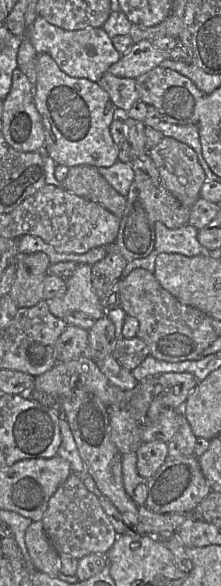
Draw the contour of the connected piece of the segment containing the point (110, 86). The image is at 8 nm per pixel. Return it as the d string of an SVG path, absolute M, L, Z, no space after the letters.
M106 72L97 84L108 93L118 114L126 113L140 100L134 78L120 78Z

